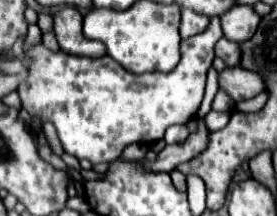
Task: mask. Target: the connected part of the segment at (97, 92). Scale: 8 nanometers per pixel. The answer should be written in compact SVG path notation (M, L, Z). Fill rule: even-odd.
M213 16L209 22L209 28L197 36L181 40L181 60L175 66L173 72L163 74L163 72L153 72L153 74L143 74L143 76L133 76L121 68L115 60L109 60L109 56L101 58L85 58L85 56L73 56L65 52L53 52L45 48L41 42L31 44L23 56L19 58L23 68L27 70L27 78L19 84L19 94L23 108L33 116L39 118L41 124L51 122L57 130L57 136L65 148L67 154L79 158L79 160L89 160L91 164L101 164L101 162L113 162L119 158L125 146L141 142L141 144L153 144L163 138L165 130L173 124L185 124L191 120L203 100L203 90L205 90L205 78L207 70L213 64L213 46L215 42L223 36L219 18Z

